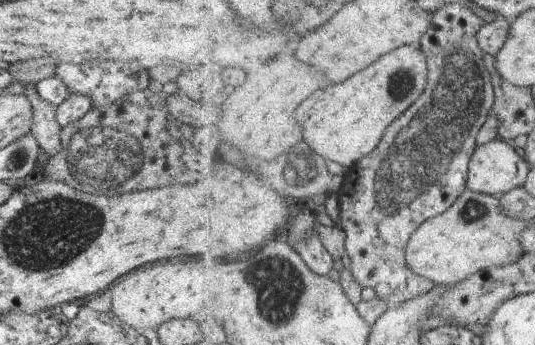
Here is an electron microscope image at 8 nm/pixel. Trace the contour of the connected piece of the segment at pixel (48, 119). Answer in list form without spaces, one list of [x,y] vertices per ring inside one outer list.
[[[25,84],[24,96],[28,99],[32,111],[32,126],[30,134],[35,138],[36,144],[50,157],[60,149],[60,126],[55,121],[56,106],[46,103],[38,96],[35,84]]]

